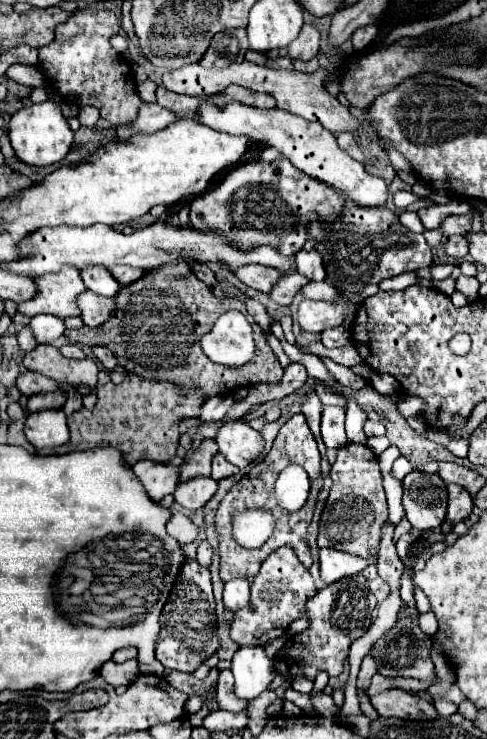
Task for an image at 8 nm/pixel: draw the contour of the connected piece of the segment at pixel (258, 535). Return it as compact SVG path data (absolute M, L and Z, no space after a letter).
M267 509L235 511L231 517L233 539L243 549L259 549L275 529L275 517Z

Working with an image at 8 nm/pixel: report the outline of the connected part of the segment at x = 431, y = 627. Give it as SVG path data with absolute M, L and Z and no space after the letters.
M421 613L419 625L427 635L435 635L435 631L437 631L437 619L433 613Z

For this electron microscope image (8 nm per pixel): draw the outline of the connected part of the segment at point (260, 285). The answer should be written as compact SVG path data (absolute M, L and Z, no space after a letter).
M245 265L245 269L241 269L241 273L235 273L235 277L251 289L269 293L273 289L273 285L281 279L281 273L277 269L265 269L263 265Z

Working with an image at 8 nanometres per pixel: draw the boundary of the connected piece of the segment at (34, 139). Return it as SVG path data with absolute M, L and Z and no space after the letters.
M45 101L41 105L23 107L17 111L9 121L9 139L15 149L15 155L21 163L45 167L53 165L65 159L65 155L71 149L73 143L73 131L67 125L67 119L63 119L61 107L55 101Z

